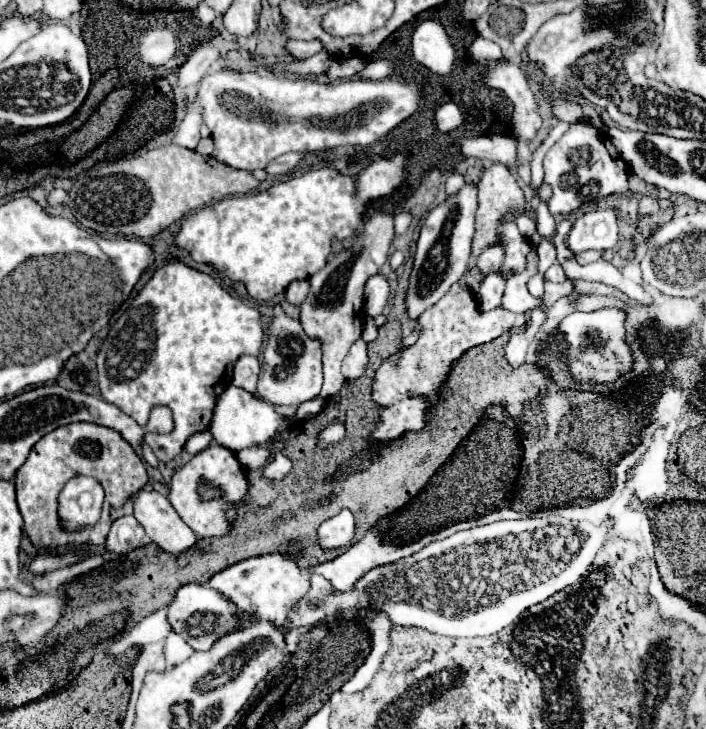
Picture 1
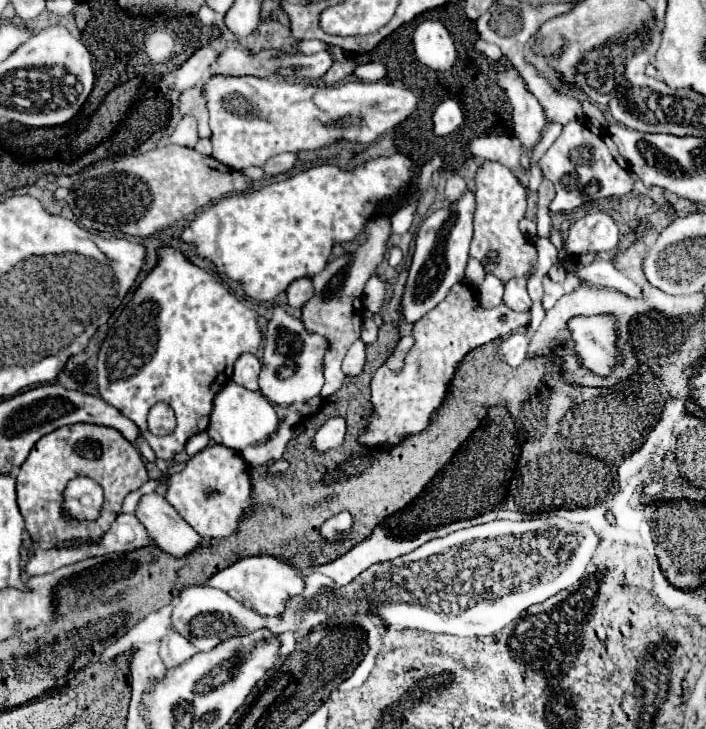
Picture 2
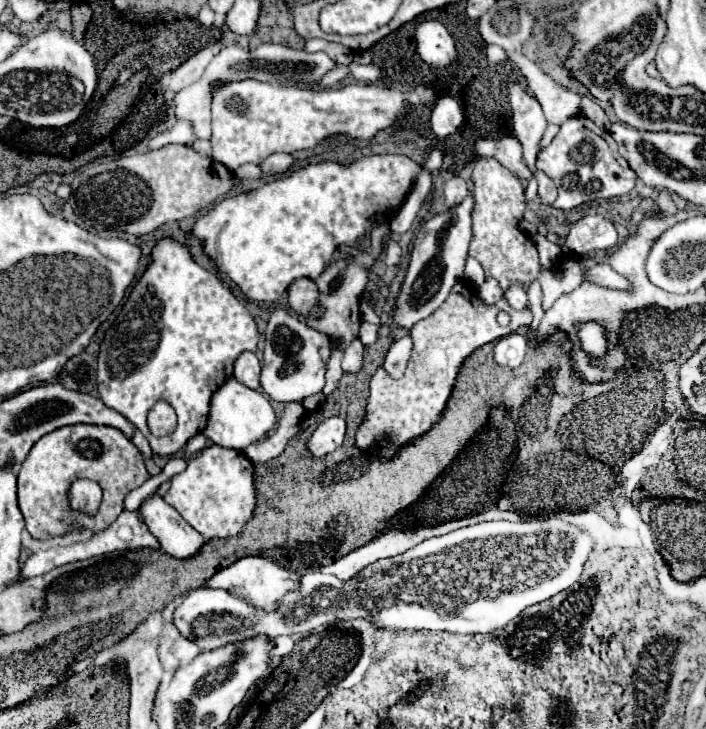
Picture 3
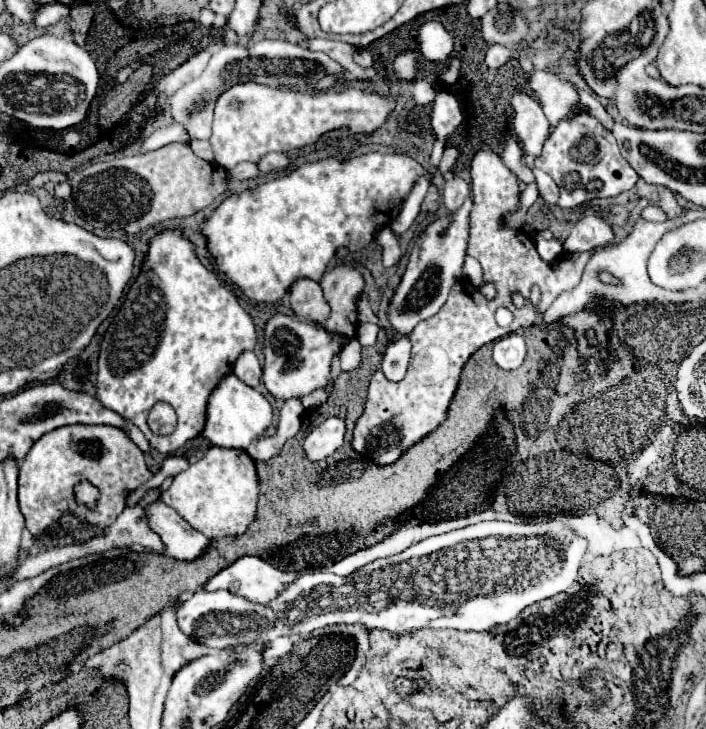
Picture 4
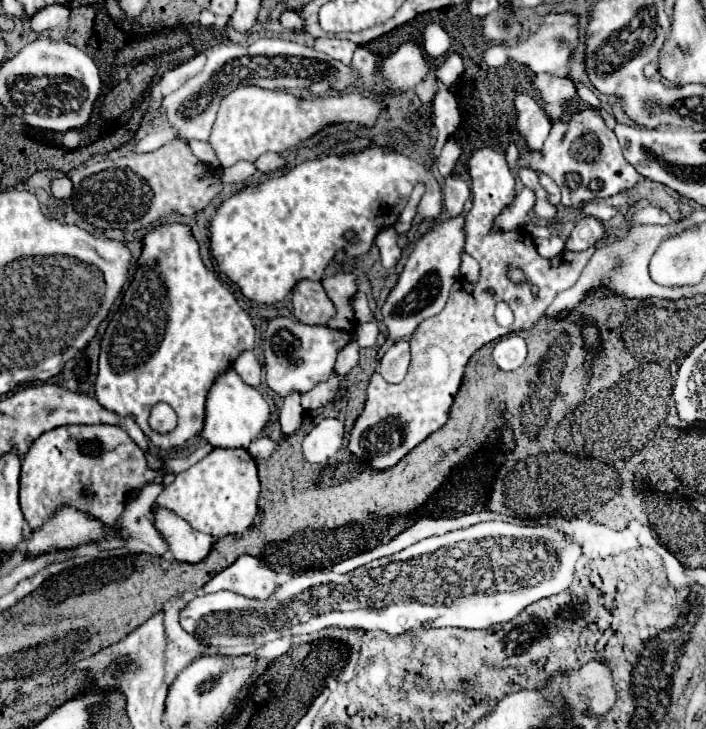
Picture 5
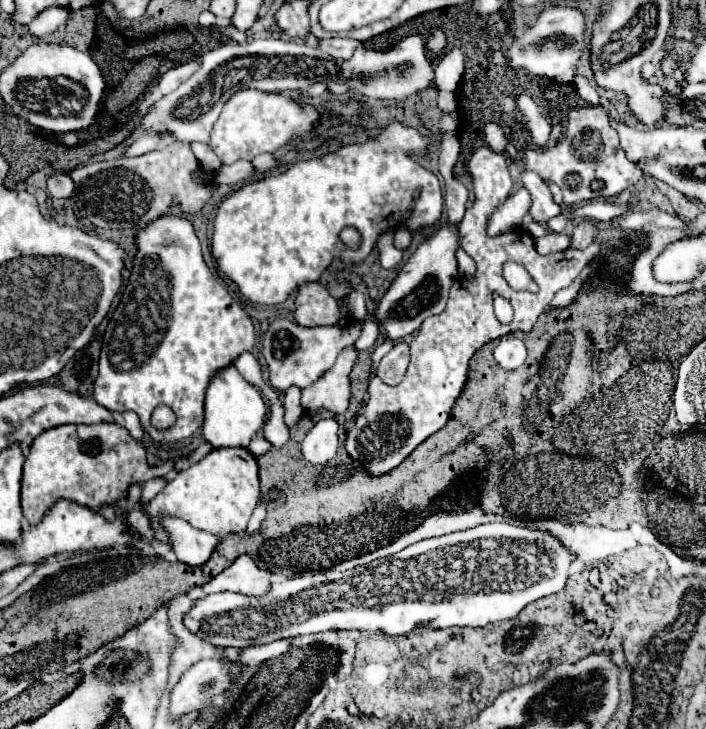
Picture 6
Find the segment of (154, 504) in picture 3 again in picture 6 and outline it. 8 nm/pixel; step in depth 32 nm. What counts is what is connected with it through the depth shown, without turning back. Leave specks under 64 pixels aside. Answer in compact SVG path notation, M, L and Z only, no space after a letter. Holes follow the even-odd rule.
M162 516L160 526L168 534L176 558L186 564L202 564L212 556L214 546L220 542L218 536L200 532L176 516Z

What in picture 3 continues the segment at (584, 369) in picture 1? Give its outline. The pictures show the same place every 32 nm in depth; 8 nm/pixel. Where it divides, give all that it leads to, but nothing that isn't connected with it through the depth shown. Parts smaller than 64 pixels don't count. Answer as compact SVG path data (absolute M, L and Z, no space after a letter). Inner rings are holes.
M578 322L576 324L576 336L580 342L580 348L584 350L584 354L590 358L590 362L598 362L606 356L608 352L608 338L606 338L606 328L596 322Z

